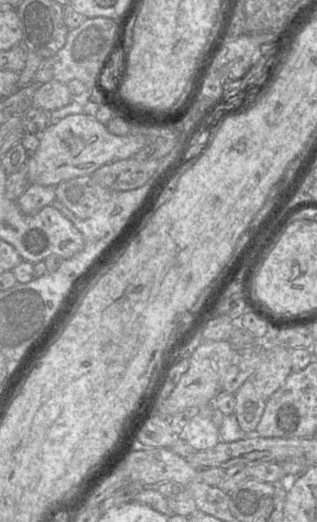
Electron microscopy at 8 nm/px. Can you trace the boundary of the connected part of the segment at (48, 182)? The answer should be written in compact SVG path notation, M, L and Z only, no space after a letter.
M70 114L57 123L50 123L39 137L39 147L34 155L27 159L25 172L30 184L43 186L57 186L73 178L92 175L105 164L133 157L146 144L146 137L143 135L117 136L109 133L104 124L87 114Z

